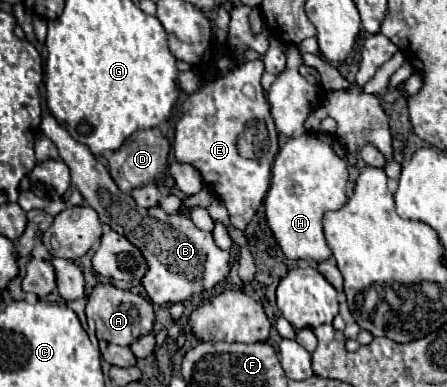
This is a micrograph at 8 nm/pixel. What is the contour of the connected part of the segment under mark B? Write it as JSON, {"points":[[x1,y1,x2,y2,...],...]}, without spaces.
{"points":[[52,115,42,117,40,129,56,143,60,159,64,159,64,163,70,167,72,185,82,193,84,201,98,213,100,221,110,225,122,237,126,237,144,255,148,269,142,277,142,285,152,303,182,303,192,295,212,291,220,281,226,281,230,277,230,253,216,247,212,235,208,231,198,229,186,211,180,209,176,213,166,213,160,205,150,209,138,207,128,193,122,193,116,187,108,169,88,151,88,147,76,143,68,135,68,131,64,131,64,127,60,127,56,119,52,119]]}

